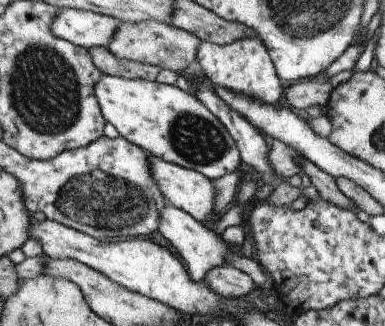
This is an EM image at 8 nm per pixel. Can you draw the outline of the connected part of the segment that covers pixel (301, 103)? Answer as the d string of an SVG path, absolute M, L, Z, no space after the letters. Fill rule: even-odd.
M306 78L286 85L285 97L294 111L303 112L311 105L327 105L332 90L328 79Z

